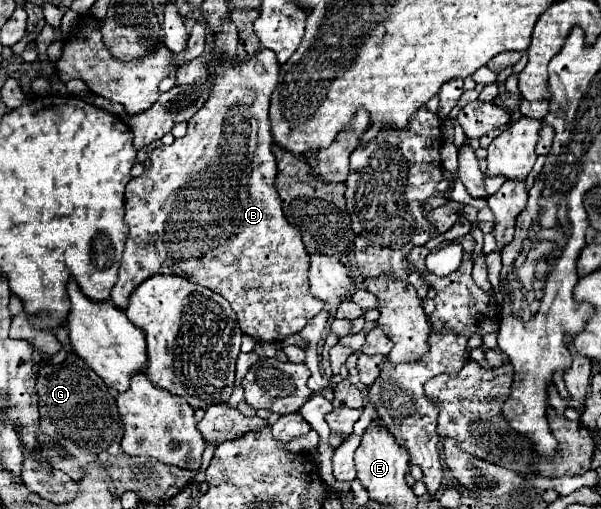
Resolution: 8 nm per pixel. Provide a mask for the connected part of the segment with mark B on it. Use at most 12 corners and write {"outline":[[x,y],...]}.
{"outline":[[273,51],[211,59],[125,189],[111,301],[179,275],[281,343],[323,309],[275,189]]}

